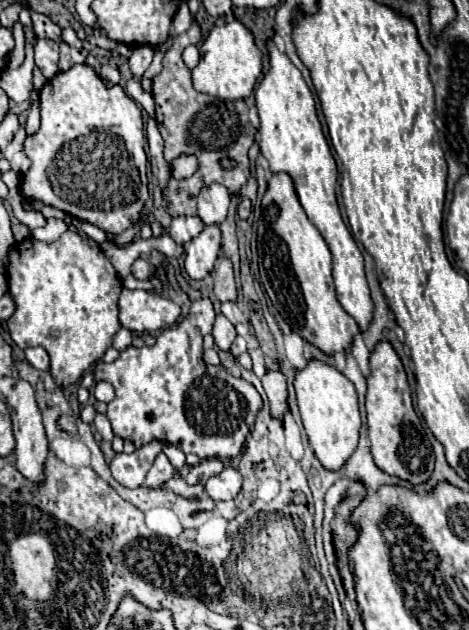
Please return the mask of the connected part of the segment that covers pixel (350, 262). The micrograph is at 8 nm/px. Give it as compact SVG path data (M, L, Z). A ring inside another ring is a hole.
M266 40L266 48L270 56L270 68L264 74L254 94L258 116L260 116L260 142L258 142L260 150L270 162L272 172L288 172L292 176L296 194L300 198L300 204L306 216L320 230L320 234L324 236L332 252L332 262L334 262L332 276L336 284L338 302L358 322L360 330L366 330L368 322L372 320L374 304L364 276L362 252L356 246L338 210L338 202L336 202L338 170L336 170L336 162L332 158L330 146L324 138L322 124L316 116L314 96L306 80L302 78L300 70L290 62L290 58L284 52L278 50L274 40Z

